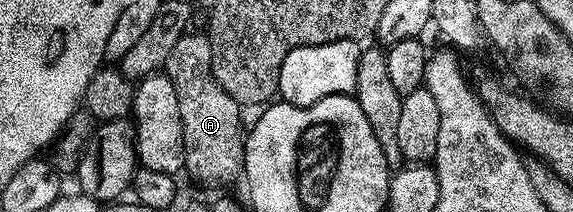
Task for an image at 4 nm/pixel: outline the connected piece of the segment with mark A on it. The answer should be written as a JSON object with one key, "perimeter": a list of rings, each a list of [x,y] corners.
{"perimeter":[[[188,31],[172,47],[166,60],[164,76],[176,87],[180,103],[182,142],[186,152],[185,172],[198,185],[206,189],[222,189],[239,180],[244,169],[246,139],[241,109],[236,99],[216,83],[212,71],[212,49],[205,32]]]}

